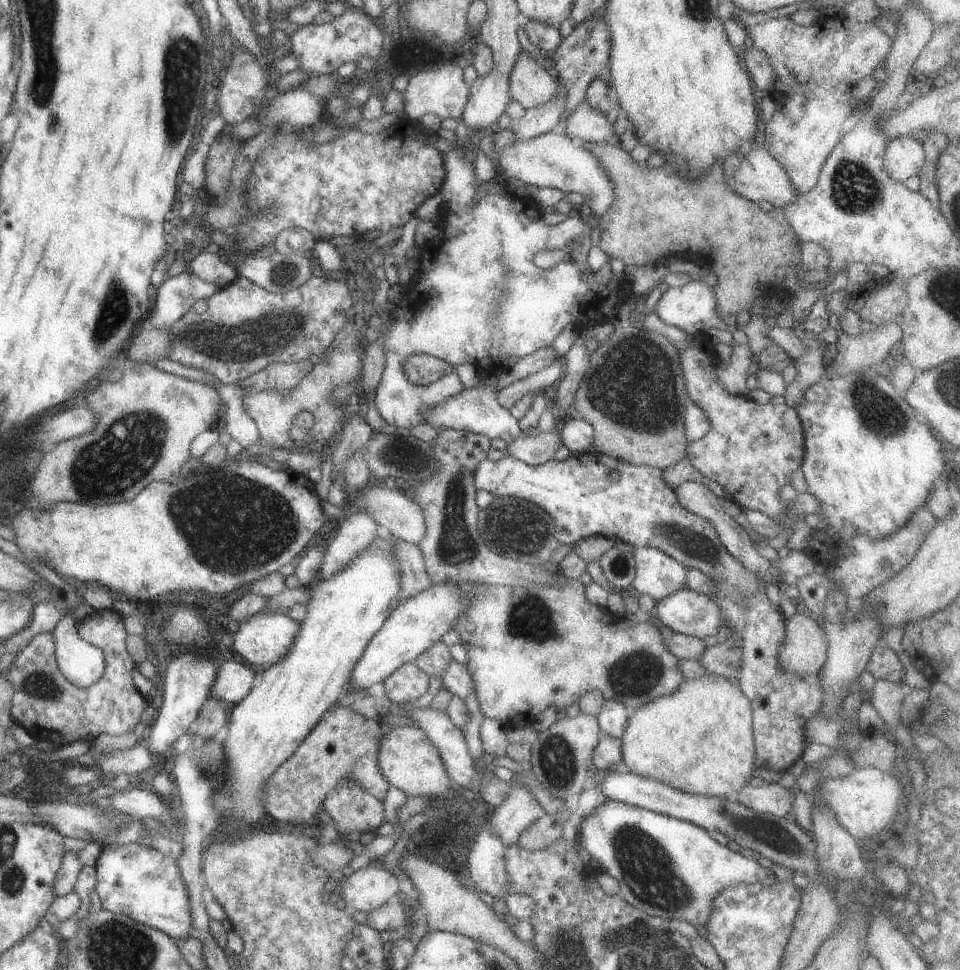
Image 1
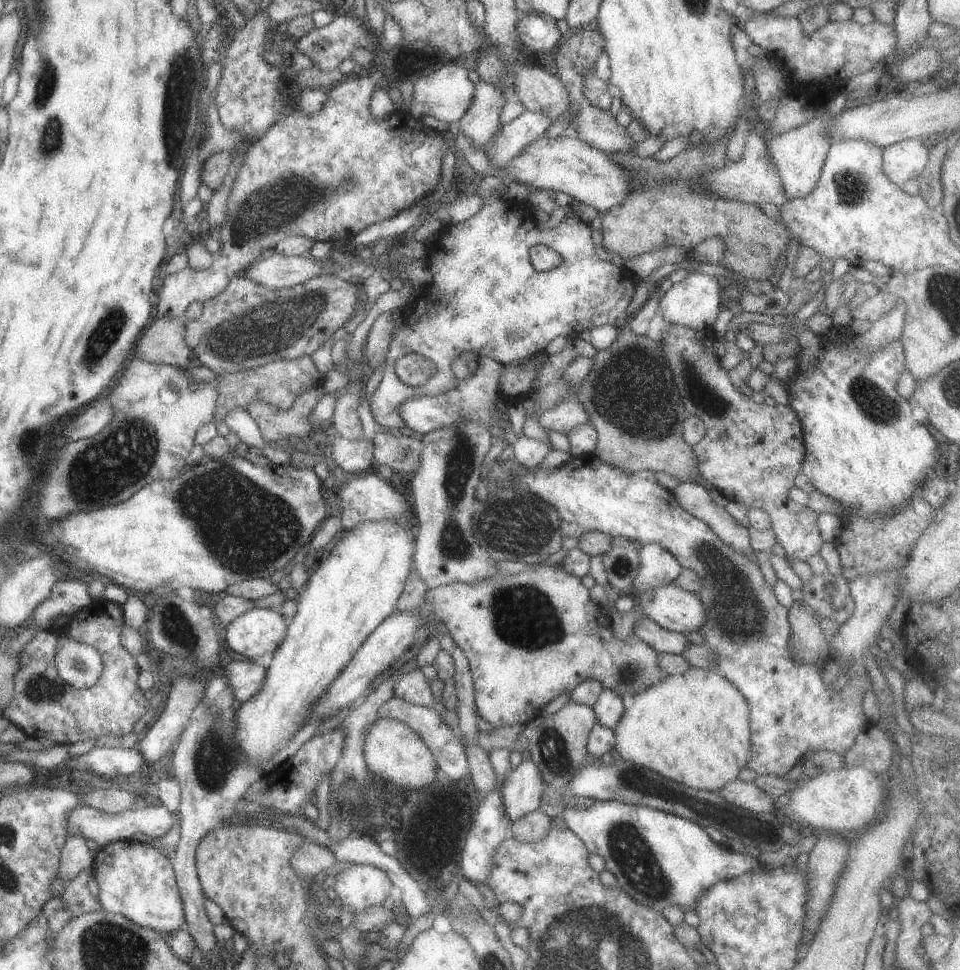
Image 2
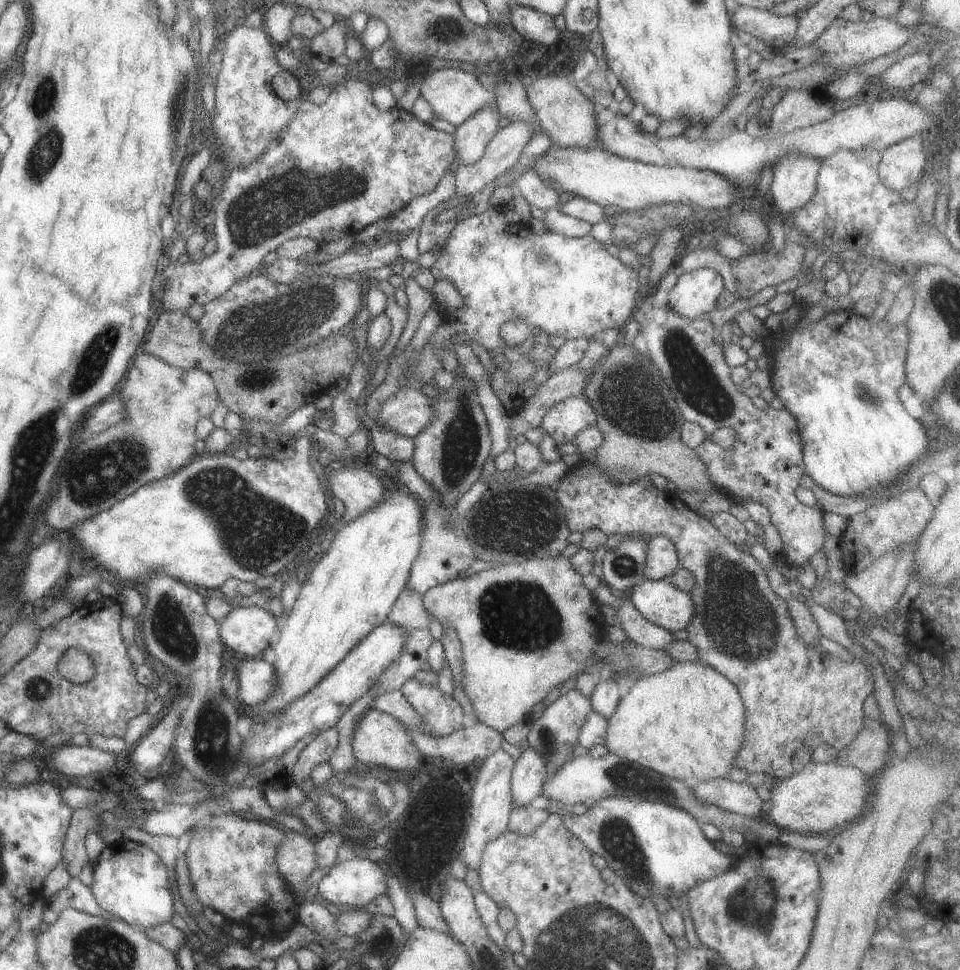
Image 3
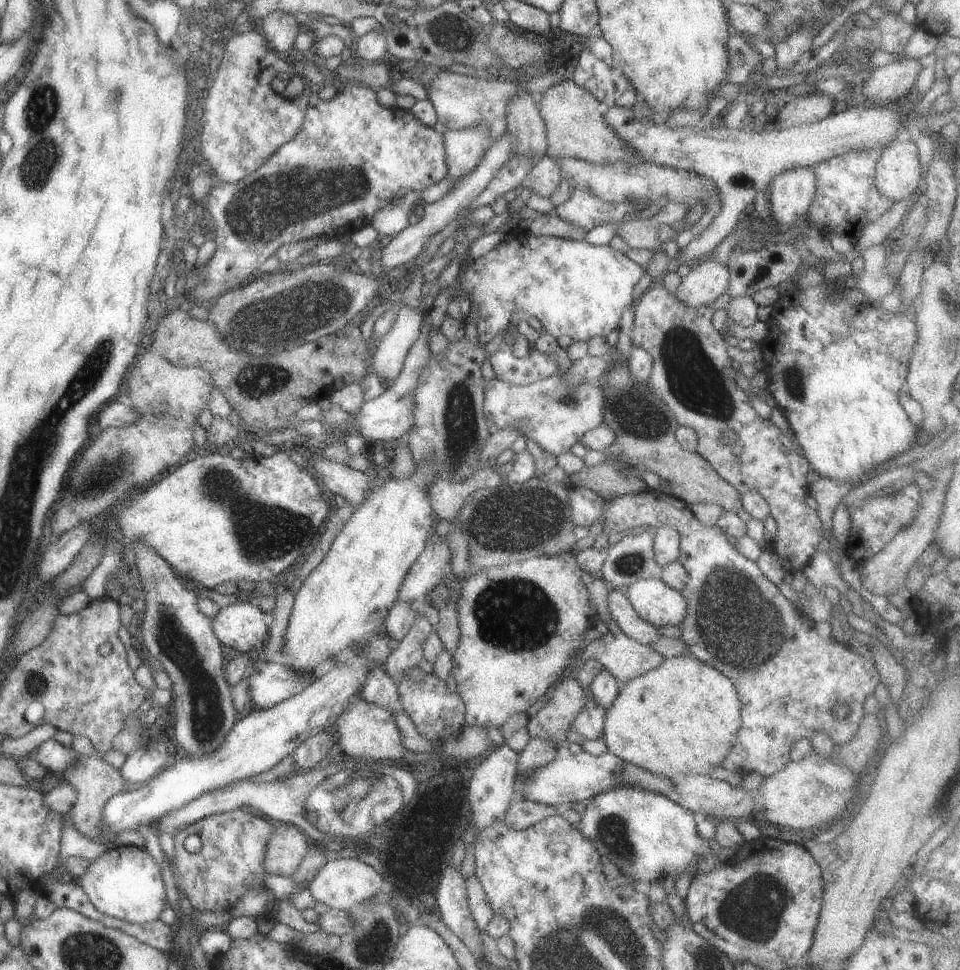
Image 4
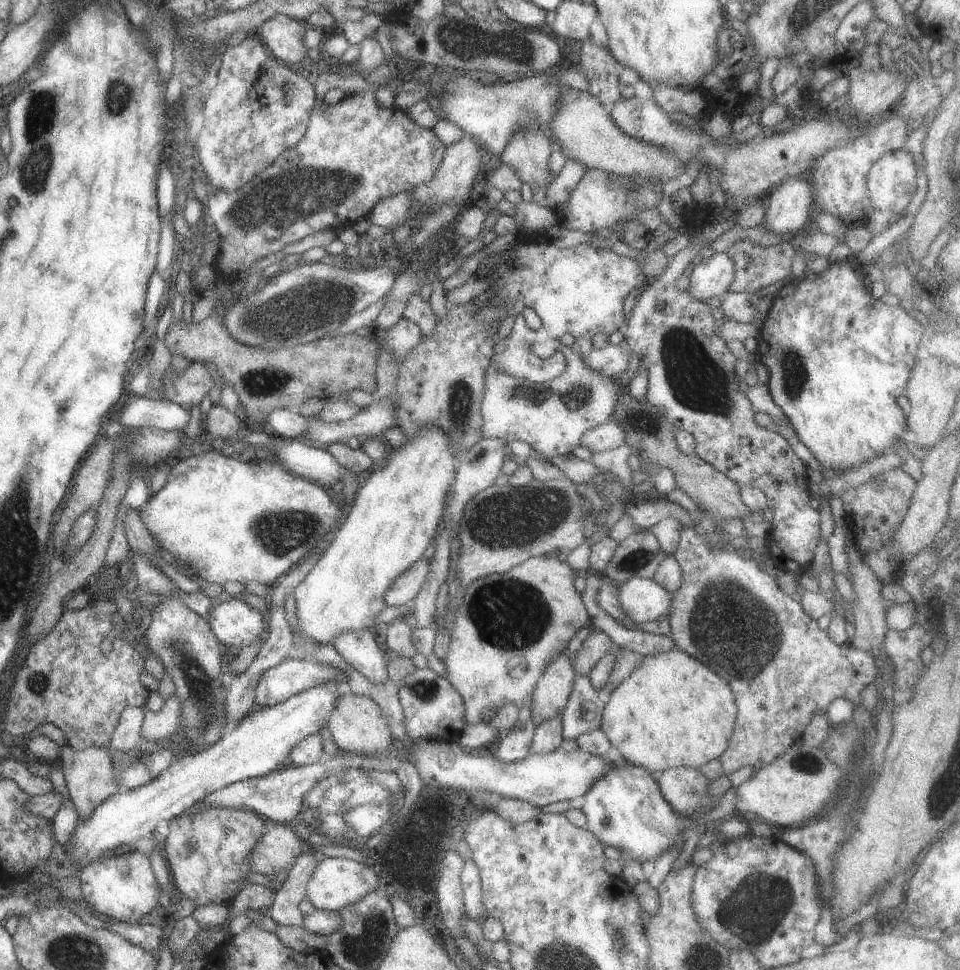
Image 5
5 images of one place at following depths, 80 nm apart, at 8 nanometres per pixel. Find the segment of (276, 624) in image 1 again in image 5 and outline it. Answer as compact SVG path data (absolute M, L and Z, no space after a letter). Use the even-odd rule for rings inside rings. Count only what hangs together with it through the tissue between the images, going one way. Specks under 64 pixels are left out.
M223 597L208 612L208 625L222 647L247 647L267 627L266 617L236 597Z

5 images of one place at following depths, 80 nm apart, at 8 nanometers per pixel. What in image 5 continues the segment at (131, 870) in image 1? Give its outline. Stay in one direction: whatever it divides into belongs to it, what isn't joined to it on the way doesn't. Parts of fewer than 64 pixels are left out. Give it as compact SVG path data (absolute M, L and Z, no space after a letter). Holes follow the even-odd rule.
M139 851L107 856L86 864L76 877L80 884L82 902L91 912L107 920L137 923L142 917L145 918L145 914L152 908L158 906L157 898L161 886L155 881L149 857Z

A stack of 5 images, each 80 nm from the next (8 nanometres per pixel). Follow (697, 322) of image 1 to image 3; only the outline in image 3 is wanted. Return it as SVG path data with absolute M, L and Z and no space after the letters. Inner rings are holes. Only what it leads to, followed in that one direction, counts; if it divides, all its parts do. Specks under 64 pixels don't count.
M702 267L684 273L667 294L667 306L673 314L693 320L715 310L717 297L724 290L719 273Z

